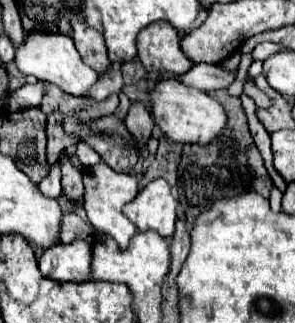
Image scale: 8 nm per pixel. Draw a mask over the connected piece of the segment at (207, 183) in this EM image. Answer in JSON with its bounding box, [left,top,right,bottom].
[176,91,272,227]

